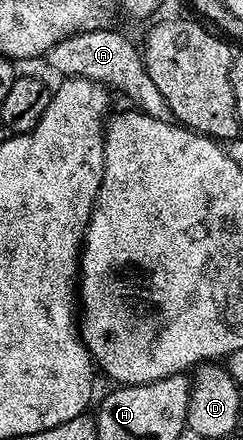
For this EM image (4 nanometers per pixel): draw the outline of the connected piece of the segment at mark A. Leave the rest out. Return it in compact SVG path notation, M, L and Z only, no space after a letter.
M116 28L84 30L81 34L71 34L47 50L46 60L60 76L103 82L113 91L121 90L140 113L154 116L154 120L173 121L170 104L166 104L166 96L162 96L154 80L150 80L150 72L144 66L137 43L135 46L126 35L119 34Z

